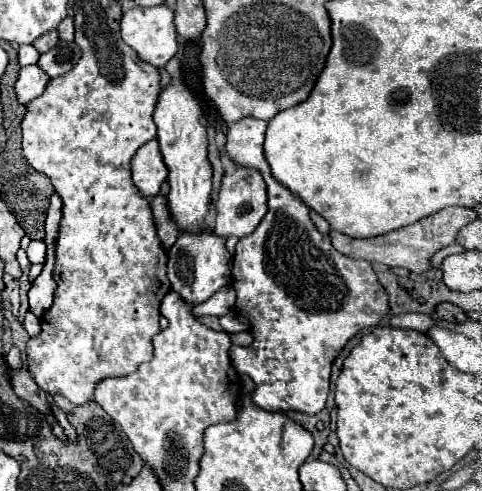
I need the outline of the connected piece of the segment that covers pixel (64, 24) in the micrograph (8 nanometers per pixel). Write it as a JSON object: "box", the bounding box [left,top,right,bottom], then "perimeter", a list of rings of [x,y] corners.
{"box":[58,16,74,42],"perimeter":[[[66,16],[66,18],[58,24],[58,34],[60,34],[60,40],[64,40],[64,42],[74,40],[74,22],[72,22],[70,16]]]}

